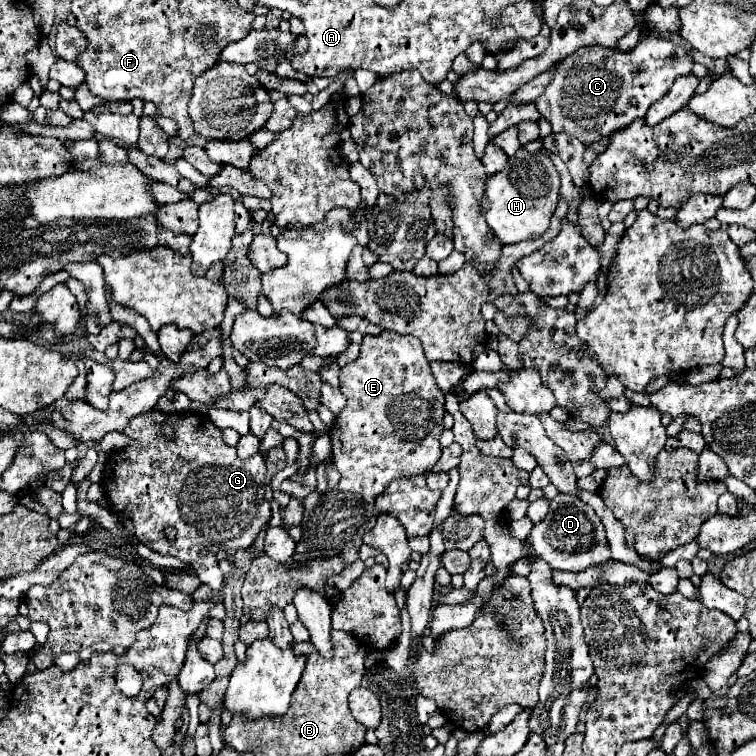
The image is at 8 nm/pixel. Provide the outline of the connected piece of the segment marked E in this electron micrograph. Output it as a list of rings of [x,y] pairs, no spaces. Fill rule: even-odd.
[[[395,331],[367,335],[359,359],[341,369],[339,381],[347,405],[329,431],[333,463],[341,473],[339,491],[357,491],[373,503],[391,481],[421,475],[439,461],[445,393],[435,383],[419,339]]]

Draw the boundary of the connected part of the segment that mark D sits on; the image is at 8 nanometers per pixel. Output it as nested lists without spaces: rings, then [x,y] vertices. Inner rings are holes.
[[[563,493],[551,499],[549,503],[551,507],[547,519],[535,525],[529,535],[529,541],[541,559],[545,559],[553,569],[571,571],[571,573],[585,571],[595,563],[611,559],[611,549],[605,537],[603,523],[599,521],[591,505],[583,503],[575,495],[563,495]]]

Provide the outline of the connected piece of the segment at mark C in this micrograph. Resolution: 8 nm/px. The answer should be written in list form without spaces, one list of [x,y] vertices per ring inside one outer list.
[[[643,35],[629,53],[609,47],[585,47],[559,63],[551,85],[535,103],[553,125],[553,133],[565,131],[589,145],[643,117],[669,91],[675,77],[691,73],[693,63],[683,45],[679,51],[677,45],[655,35]]]

